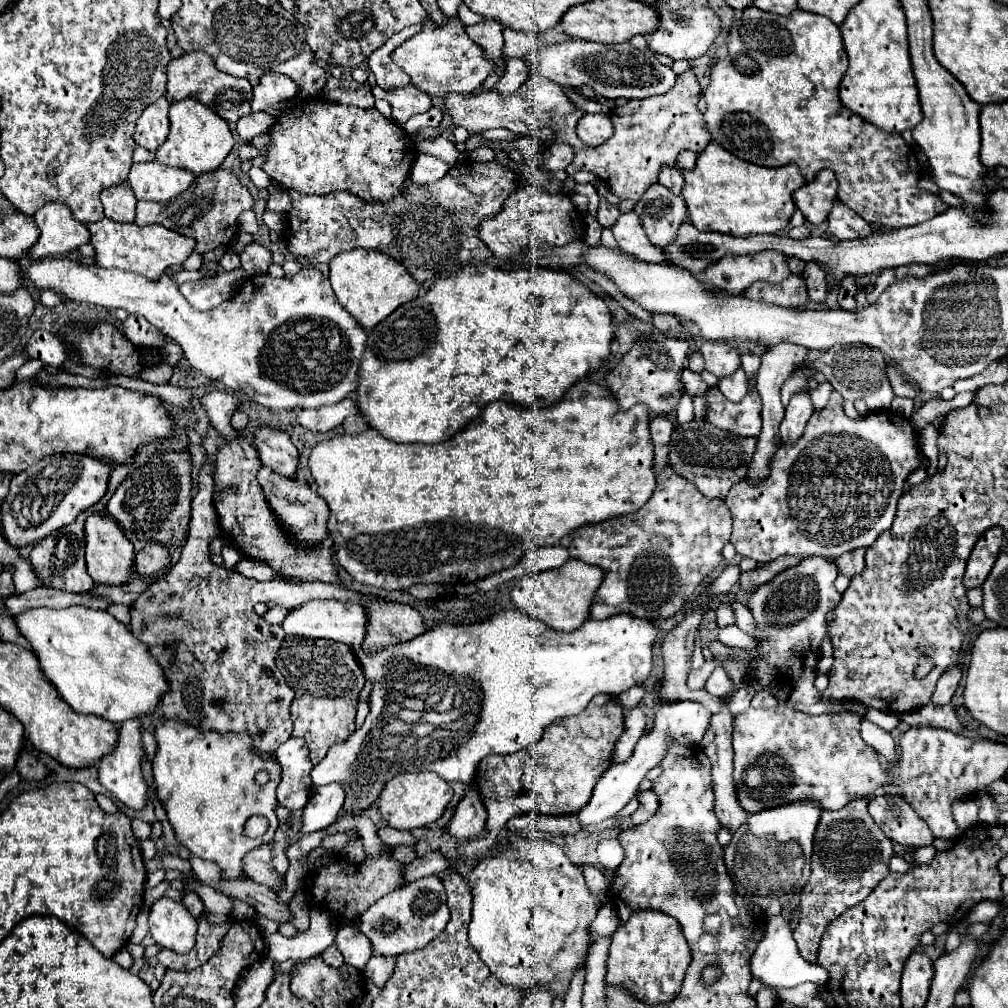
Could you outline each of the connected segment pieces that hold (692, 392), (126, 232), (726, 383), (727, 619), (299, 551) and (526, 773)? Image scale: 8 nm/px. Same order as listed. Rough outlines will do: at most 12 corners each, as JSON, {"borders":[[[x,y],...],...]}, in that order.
{"borders":[[[691,370],[683,372],[685,392],[691,398],[703,396],[707,384]],[[109,218],[87,224],[95,264],[157,280],[195,240]],[[739,368],[721,378],[717,388],[731,402],[749,394],[749,378]],[[729,604],[715,608],[717,626],[733,624],[735,616]],[[201,398],[217,450],[213,504],[241,556],[293,584],[341,586],[331,548],[293,548],[257,482],[239,398]],[[613,696],[483,758],[489,836],[589,802],[623,730]]]}

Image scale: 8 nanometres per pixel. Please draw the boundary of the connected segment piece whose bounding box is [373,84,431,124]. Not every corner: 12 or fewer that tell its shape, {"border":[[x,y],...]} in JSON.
{"border":[[411,84],[393,90],[373,86],[377,100],[387,100],[393,120],[407,122],[427,112],[431,98]]}

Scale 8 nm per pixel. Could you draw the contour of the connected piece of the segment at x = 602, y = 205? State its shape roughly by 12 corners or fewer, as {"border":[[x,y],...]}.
{"border":[[599,202],[597,220],[609,228],[615,224],[619,210],[617,206]]}

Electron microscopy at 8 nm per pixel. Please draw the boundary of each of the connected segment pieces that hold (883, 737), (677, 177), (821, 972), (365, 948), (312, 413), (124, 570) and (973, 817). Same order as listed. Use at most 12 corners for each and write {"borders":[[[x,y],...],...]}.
{"borders":[[[863,718],[861,730],[871,744],[889,762],[897,762],[895,742],[889,732]],[[661,168],[659,182],[681,192],[683,174],[679,168]],[[767,920],[751,976],[767,988],[823,986],[825,968],[797,952],[789,920]],[[357,926],[339,928],[335,944],[345,962],[359,970],[373,956]],[[345,398],[333,406],[299,410],[297,422],[315,432],[331,432],[347,416],[359,414]],[[107,514],[85,520],[95,584],[125,584],[133,544]],[[973,796],[953,804],[953,816],[961,830],[977,822]]]}

